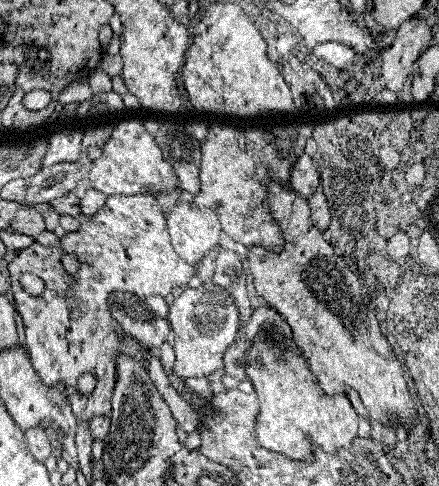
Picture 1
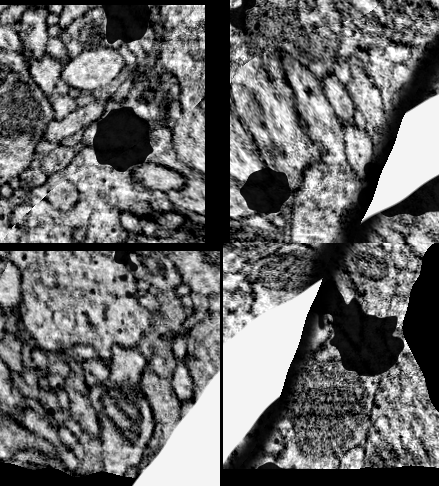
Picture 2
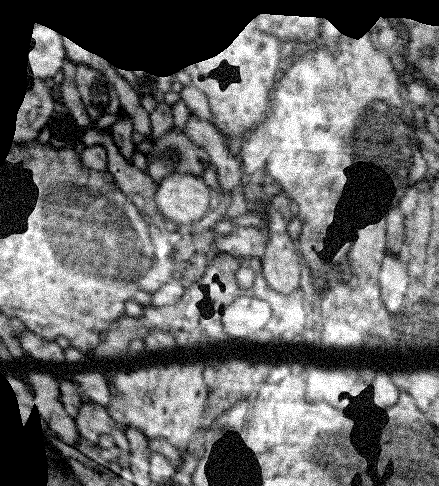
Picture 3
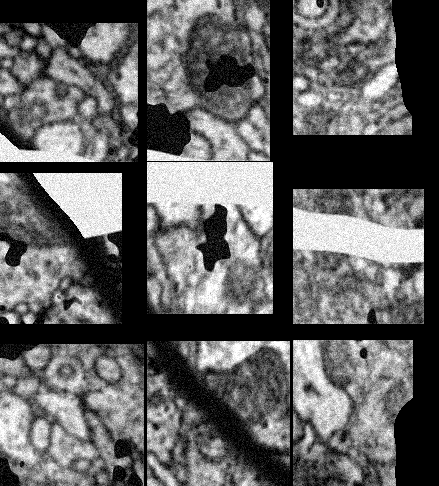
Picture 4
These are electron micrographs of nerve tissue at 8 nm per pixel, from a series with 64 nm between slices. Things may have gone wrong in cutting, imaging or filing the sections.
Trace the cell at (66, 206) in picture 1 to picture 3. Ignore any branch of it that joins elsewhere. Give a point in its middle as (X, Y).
(195, 269)

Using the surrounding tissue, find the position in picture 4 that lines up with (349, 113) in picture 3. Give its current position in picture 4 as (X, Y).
(183, 47)

